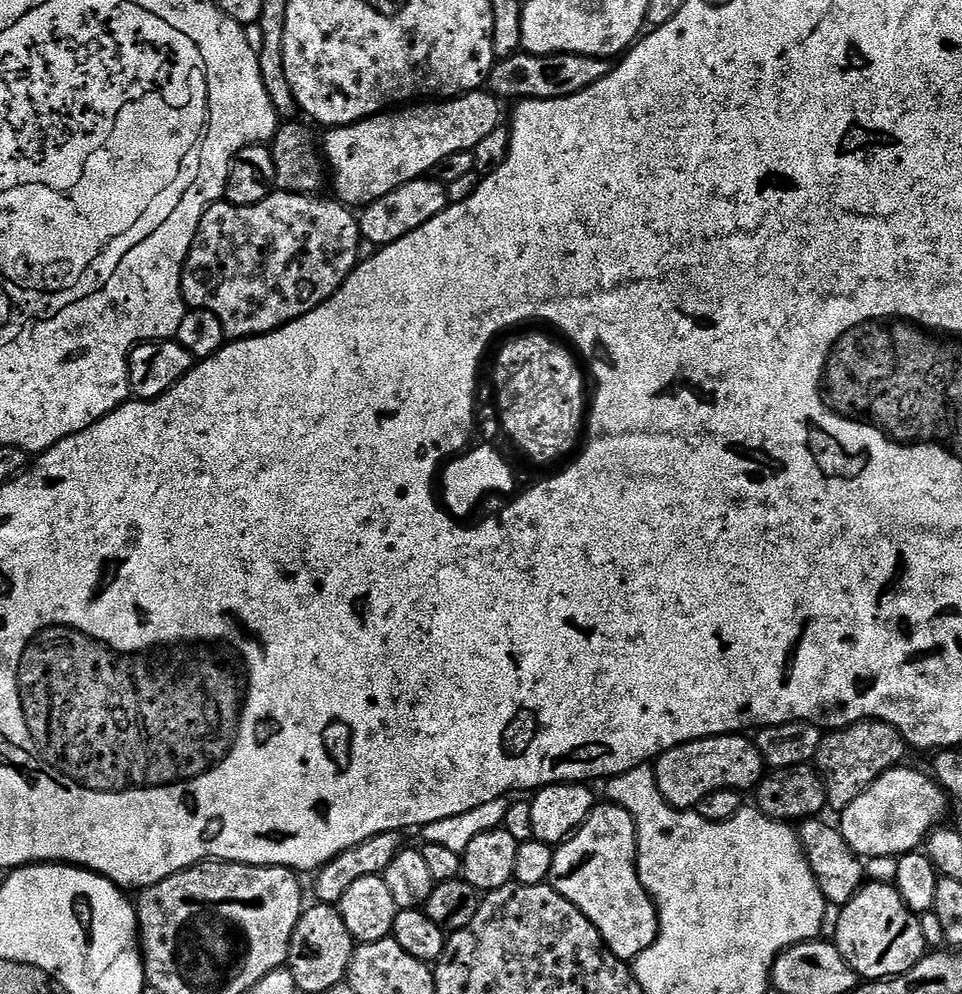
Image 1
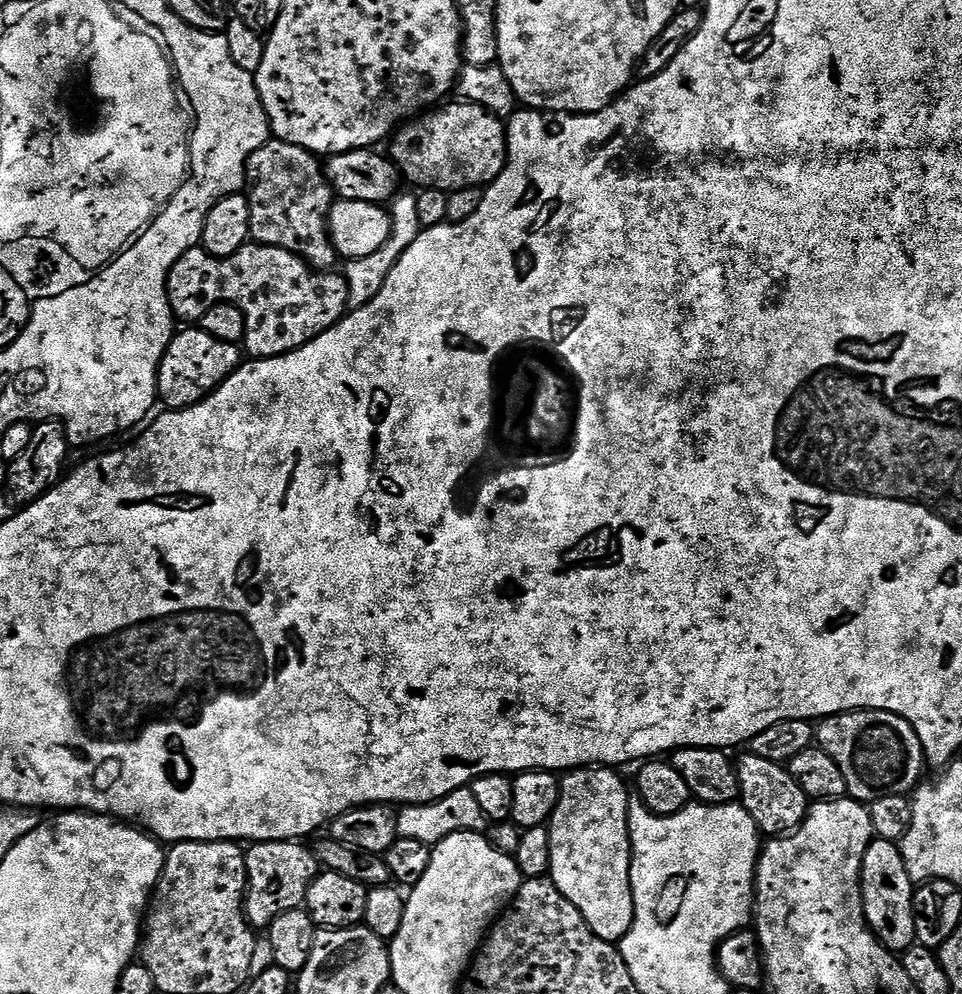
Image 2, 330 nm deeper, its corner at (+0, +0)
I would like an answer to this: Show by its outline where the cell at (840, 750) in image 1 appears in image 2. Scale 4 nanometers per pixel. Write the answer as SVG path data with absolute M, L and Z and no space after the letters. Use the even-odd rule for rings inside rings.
M865 708L859 712L843 712L837 716L823 717L814 728L815 743L830 758L834 758L838 770L842 770L842 778L846 778L848 796L861 802L871 802L878 798L886 798L890 794L908 796L921 783L926 761L924 747L910 722L893 712L883 712L873 708Z

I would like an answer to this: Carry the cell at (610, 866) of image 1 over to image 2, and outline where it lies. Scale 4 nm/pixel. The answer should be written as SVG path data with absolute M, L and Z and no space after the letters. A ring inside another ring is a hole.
M612 766L573 768L559 777L560 797L547 825L550 834L550 878L558 890L586 918L590 930L606 942L623 940L634 922L634 894L632 893L632 839L628 829L630 788L624 785L617 769Z

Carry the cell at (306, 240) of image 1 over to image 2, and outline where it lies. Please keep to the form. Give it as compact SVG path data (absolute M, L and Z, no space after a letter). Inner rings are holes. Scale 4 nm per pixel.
M255 242L243 244L229 256L211 256L203 246L186 250L186 254L174 262L168 275L168 301L173 317L180 322L198 322L215 304L238 306L246 318L243 351L258 360L281 356L306 346L306 342L333 328L349 311L348 282L339 271L317 270L290 250Z

